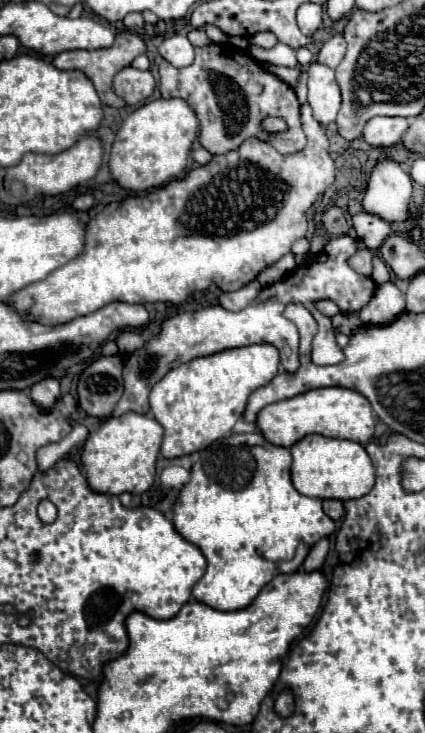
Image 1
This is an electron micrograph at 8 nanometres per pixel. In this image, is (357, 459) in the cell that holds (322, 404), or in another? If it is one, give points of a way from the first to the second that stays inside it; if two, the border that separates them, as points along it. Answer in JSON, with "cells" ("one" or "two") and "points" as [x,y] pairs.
{"cells":"two","points":[[289,448],[298,440],[310,434],[321,434],[330,438],[353,440],[358,442],[358,444],[365,445]]}

